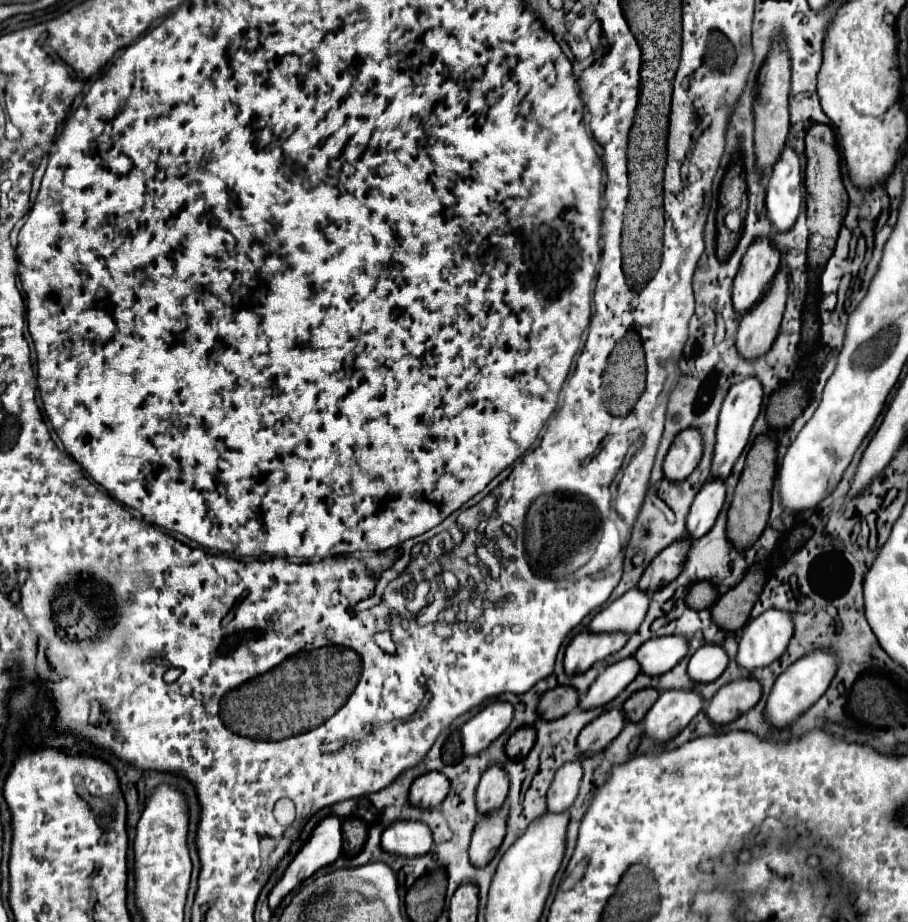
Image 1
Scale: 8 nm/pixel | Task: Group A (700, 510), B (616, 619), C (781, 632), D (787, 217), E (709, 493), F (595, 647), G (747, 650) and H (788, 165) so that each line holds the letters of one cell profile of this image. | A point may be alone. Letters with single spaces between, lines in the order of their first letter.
A E
B
C G
D H
F

